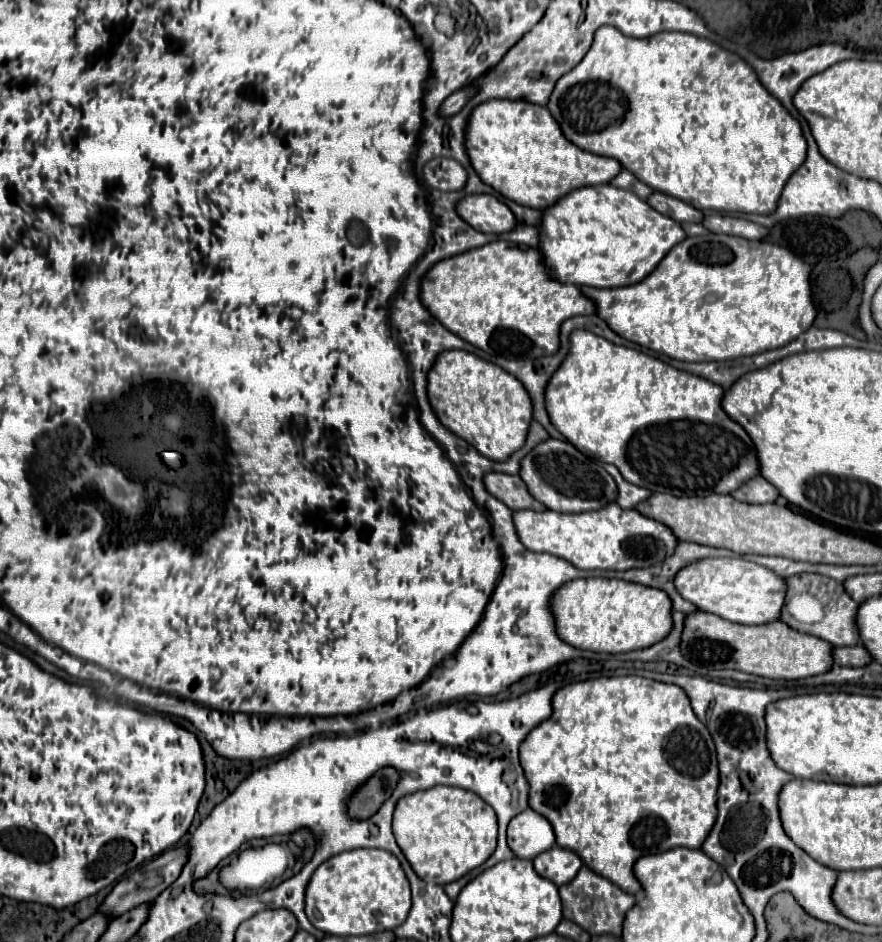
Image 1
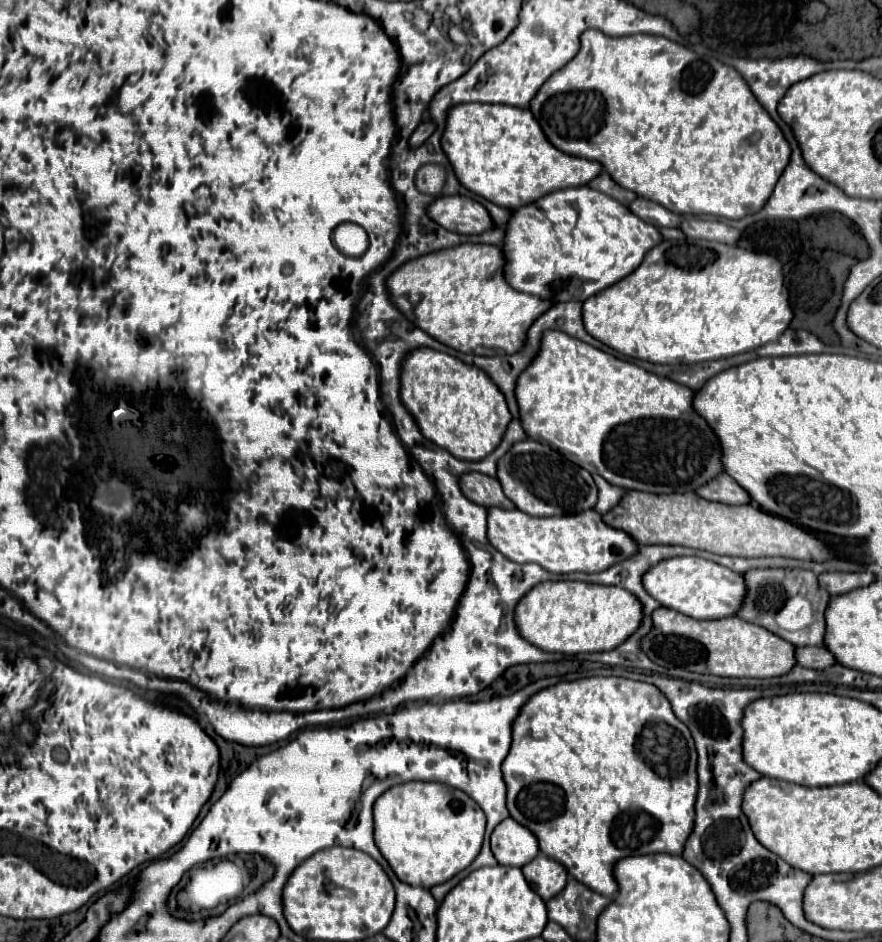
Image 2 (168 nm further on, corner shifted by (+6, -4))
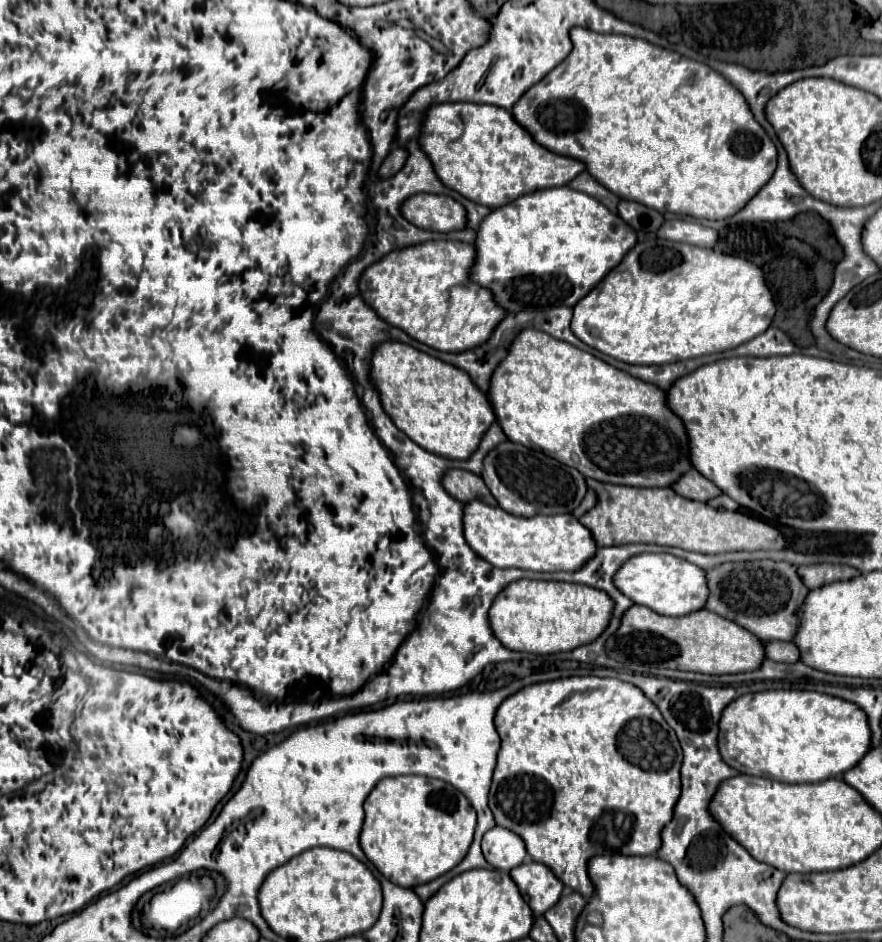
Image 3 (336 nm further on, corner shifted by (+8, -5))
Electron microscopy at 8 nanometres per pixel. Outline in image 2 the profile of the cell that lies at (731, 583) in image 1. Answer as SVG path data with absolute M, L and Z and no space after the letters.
M671 557L667 561L659 561L643 573L641 583L645 591L663 607L693 619L731 617L735 615L735 609L739 609L745 593L741 573L735 573L701 557Z

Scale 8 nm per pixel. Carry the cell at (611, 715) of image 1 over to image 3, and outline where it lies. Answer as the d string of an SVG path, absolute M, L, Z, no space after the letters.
M571 676L571 678L559 678L551 682L531 684L519 690L517 694L509 696L497 710L495 726L501 736L501 750L497 756L497 768L493 774L493 784L489 792L489 808L493 810L495 822L515 834L519 834L525 840L527 852L533 856L533 860L543 862L553 870L553 874L575 892L579 892L585 900L591 900L595 894L593 882L587 872L587 864L593 856L599 854L625 854L625 856L653 856L657 848L661 848L661 830L673 820L673 806L677 804L677 798L681 796L681 744L675 734L675 730L665 722L663 714L637 690L637 686L629 682L621 682L617 678L597 678L597 676Z

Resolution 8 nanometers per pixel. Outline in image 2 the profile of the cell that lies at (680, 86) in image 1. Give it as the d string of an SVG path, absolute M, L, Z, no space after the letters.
M587 29L581 33L581 49L579 53L559 71L555 71L537 91L533 97L529 111L535 115L537 123L541 125L545 137L563 153L585 157L591 161L599 161L603 169L613 177L617 185L623 185L625 189L655 201L663 205L665 209L673 213L687 213L687 215L715 215L715 217L725 217L725 219L741 219L745 215L757 213L773 193L773 187L777 183L777 177L783 173L783 169L789 163L791 157L791 147L785 141L781 129L777 123L769 117L769 113L755 101L755 95L751 93L749 85L731 69L729 65L713 59L713 57L703 57L697 55L695 51L687 49L685 45L673 43L665 37L657 35L625 35L625 37L609 37L597 29Z

